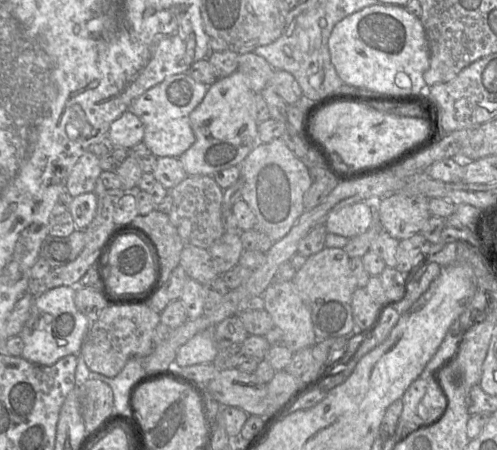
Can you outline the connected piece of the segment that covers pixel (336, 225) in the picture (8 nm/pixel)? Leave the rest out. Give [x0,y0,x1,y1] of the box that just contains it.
[325,201,373,239]

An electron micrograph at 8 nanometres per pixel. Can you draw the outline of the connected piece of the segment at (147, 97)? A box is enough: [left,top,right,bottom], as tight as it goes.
[128,73,208,157]

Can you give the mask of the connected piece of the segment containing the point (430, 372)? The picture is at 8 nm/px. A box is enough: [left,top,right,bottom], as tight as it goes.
[399,319,461,429]

